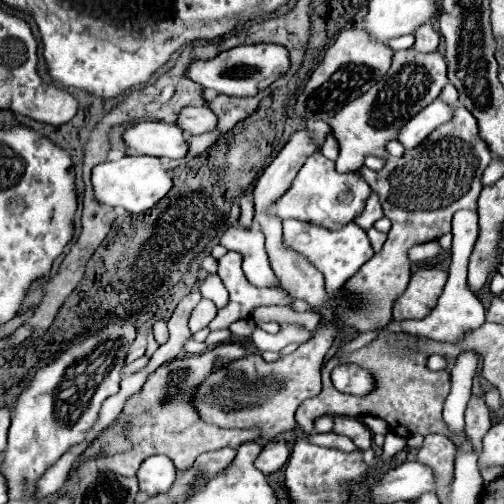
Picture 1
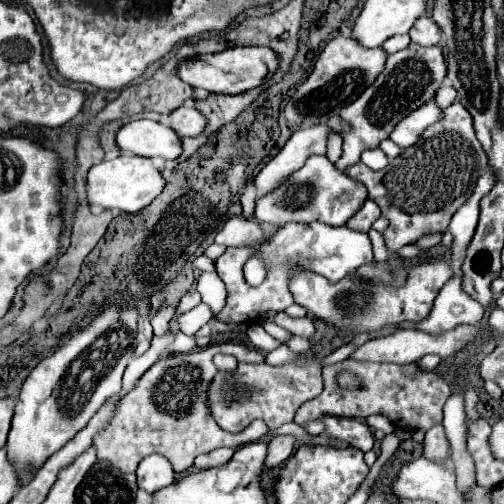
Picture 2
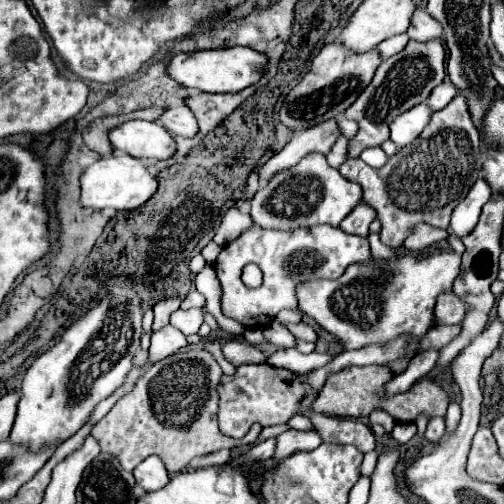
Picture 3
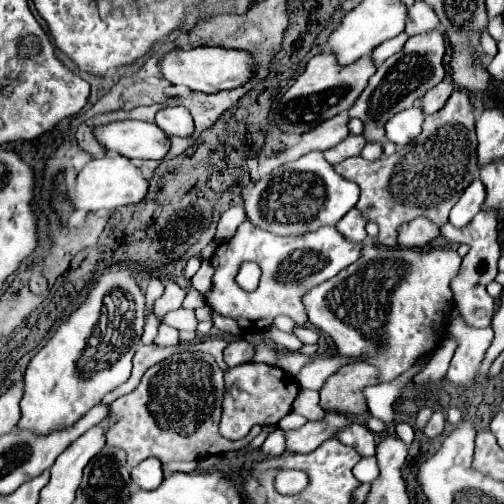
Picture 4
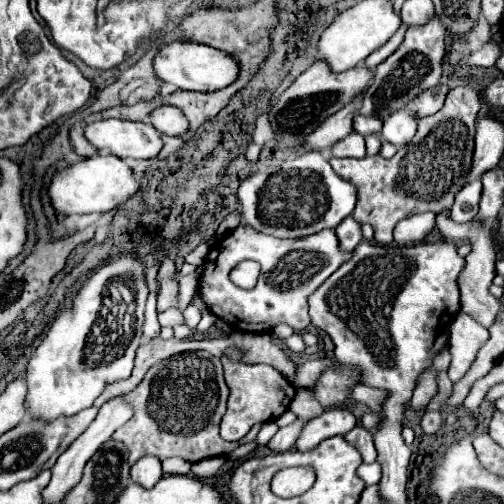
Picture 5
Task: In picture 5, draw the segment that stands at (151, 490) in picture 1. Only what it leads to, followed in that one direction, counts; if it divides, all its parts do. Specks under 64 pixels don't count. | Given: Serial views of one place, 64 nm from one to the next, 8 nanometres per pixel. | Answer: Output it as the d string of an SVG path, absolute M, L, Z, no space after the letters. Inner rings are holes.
M144 456L140 458L132 468L130 468L130 478L144 486L144 488L154 488L156 482L162 478L162 468L160 460L156 456Z

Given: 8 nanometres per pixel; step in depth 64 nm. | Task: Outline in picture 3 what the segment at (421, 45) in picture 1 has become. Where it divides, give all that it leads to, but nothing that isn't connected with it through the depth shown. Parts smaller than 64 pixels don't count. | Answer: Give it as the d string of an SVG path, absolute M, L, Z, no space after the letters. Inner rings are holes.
M420 6L414 12L412 24L408 28L408 36L410 40L420 40L420 42L428 42L434 38L442 38L442 24L438 20L434 20L424 6Z

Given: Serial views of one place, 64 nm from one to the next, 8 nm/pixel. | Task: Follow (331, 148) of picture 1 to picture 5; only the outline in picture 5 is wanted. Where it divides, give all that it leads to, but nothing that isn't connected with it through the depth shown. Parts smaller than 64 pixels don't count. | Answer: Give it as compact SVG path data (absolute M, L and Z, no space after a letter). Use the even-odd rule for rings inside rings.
M348 134L344 140L340 140L338 144L332 146L330 150L330 156L336 156L336 158L362 158L366 156L366 146L364 146L364 136L362 134Z

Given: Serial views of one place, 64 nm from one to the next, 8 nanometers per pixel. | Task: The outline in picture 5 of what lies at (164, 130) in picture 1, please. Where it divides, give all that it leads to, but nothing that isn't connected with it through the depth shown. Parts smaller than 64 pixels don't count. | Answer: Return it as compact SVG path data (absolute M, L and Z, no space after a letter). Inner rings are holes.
M100 120L86 128L86 138L98 150L110 150L118 158L156 158L164 146L160 132L146 122Z

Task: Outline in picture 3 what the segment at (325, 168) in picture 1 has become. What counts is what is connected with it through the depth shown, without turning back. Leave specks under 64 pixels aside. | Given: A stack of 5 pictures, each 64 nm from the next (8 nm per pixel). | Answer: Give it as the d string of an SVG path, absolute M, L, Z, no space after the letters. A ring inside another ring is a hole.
M308 154L294 168L278 172L250 202L252 220L262 228L292 230L318 224L338 226L362 202L362 186L342 178L342 174L326 162L324 154Z

